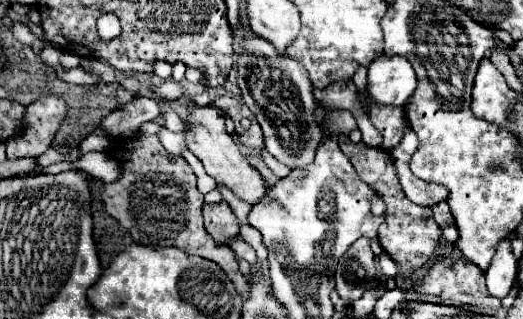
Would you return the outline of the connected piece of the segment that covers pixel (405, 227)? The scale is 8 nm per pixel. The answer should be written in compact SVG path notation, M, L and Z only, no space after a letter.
M339 135L339 147L347 155L347 159L353 163L359 179L363 183L367 183L369 187L373 187L373 191L377 191L383 197L387 211L385 211L385 221L381 223L381 227L377 231L379 243L385 249L385 253L397 263L399 277L403 281L407 281L415 269L429 263L429 259L433 257L433 249L439 243L441 229L433 219L433 211L427 207L419 207L419 205L411 203L403 195L399 179L395 175L395 165L393 165L393 159L389 153L385 153L383 149L369 149L363 141L351 143L347 135Z

